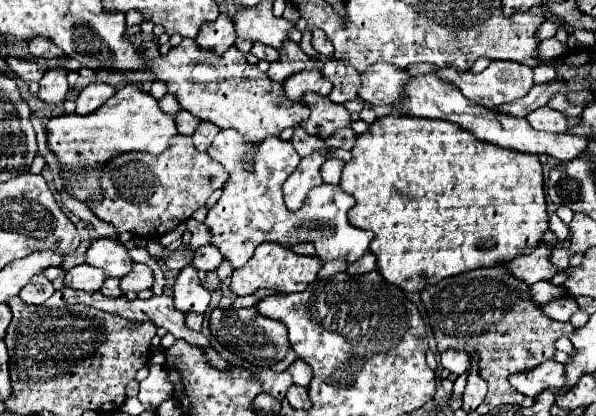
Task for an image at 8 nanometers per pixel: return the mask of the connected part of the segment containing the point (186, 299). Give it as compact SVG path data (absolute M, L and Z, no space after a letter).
M188 265L180 271L176 283L174 283L174 307L188 313L206 313L210 303L210 293L200 285L198 271Z

